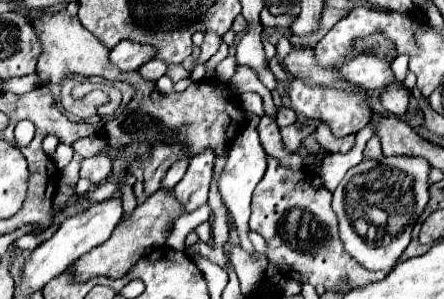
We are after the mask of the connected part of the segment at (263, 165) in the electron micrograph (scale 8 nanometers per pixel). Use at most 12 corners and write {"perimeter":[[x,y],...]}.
{"perimeter":[[243,130],[219,180],[241,248],[249,240],[249,204],[267,170],[257,130]]}

